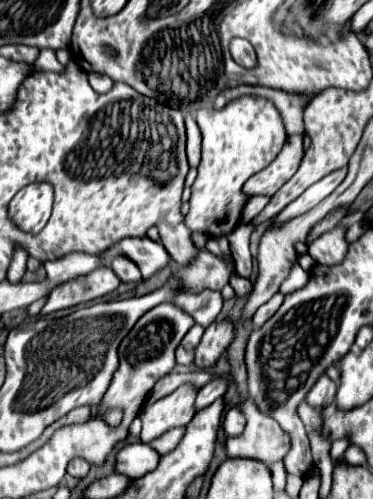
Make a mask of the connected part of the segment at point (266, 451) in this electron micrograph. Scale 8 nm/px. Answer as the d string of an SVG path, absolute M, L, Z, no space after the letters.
M251 400L239 404L239 408L247 418L247 426L239 436L225 438L227 458L251 458L263 464L283 460L291 446L289 434L285 434L273 418L261 414Z

